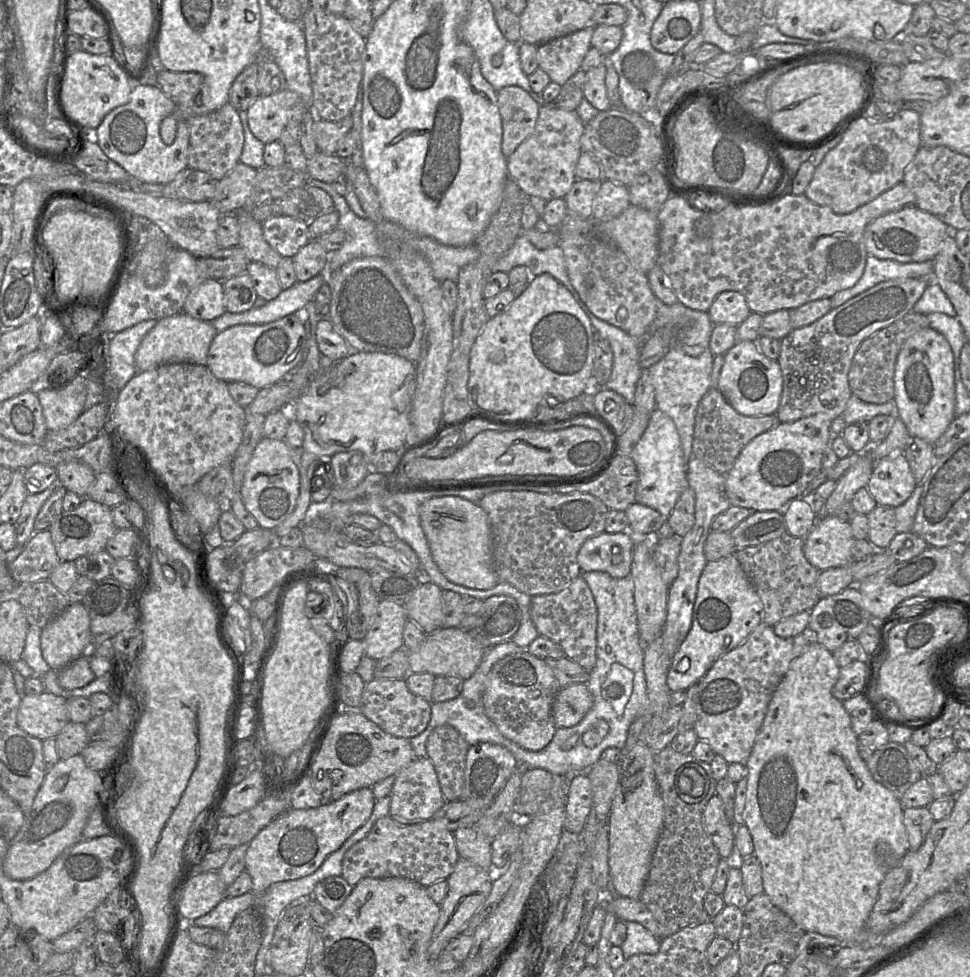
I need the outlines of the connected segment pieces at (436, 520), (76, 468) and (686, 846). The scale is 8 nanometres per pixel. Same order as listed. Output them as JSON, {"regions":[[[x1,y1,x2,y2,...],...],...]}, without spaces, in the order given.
{"regions":[[[454,496,435,497,420,506,419,514,432,558,449,581,477,590,493,588,499,582,494,569,491,523,478,504]],[[78,461,61,463,56,467,58,485,85,498,95,481,95,474,87,465]],[[670,745,654,753,654,773,664,803,664,824,640,900,658,922,663,937,668,937,686,927,712,921,704,908,704,897,711,891,721,857,704,830,703,812,708,801,716,794,717,781,712,777,710,763,697,759,691,753,679,753]]]}

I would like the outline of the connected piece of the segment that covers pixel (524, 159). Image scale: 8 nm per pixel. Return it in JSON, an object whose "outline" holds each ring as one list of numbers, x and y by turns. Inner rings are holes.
{"outline":[[540,106,533,133,507,158,508,176,524,194,550,201,566,196,577,180,575,170,581,154,581,136,584,124,575,111,554,106]]}

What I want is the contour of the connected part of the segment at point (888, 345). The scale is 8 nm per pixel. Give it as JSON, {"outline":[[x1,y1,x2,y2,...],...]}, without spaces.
{"outline":[[910,312,864,340,856,350,848,372,848,384,852,395,864,402,873,404,893,401,894,372,898,353,910,336,929,327,929,324,925,314]]}

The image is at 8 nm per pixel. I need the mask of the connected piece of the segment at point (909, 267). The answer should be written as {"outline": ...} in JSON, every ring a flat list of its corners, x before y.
{"outline":[[868,255,861,278,854,286,841,290,830,297,831,307,833,309,844,304,878,283,897,278,933,278,933,272,932,261,901,263]]}

